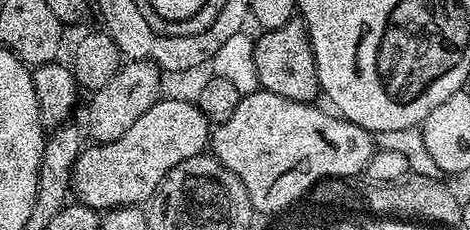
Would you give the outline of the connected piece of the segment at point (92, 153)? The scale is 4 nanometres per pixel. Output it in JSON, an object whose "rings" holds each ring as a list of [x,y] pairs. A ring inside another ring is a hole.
{"rings":[[[161,98],[119,139],[92,143],[83,148],[72,176],[77,200],[99,211],[141,206],[151,200],[156,187],[172,167],[207,148],[209,134],[210,122],[195,102]]]}

